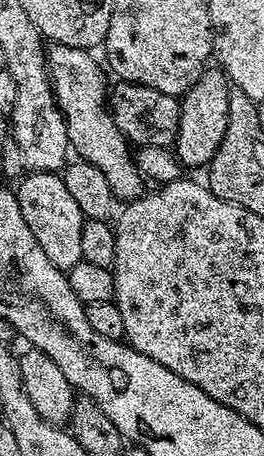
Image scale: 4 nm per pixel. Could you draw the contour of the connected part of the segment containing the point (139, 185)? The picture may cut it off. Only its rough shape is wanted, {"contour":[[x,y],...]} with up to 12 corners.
{"contour":[[47,45],[71,151],[115,199],[145,191],[110,111],[105,69],[86,48]]}

